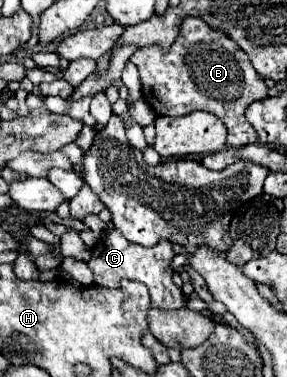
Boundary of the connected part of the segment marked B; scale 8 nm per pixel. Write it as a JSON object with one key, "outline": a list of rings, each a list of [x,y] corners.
{"outline":[[[199,17],[181,21],[179,35],[169,49],[141,47],[131,57],[131,63],[141,73],[143,99],[157,115],[181,117],[191,111],[209,111],[217,115],[229,129],[225,147],[243,147],[257,141],[255,129],[245,119],[245,109],[253,101],[267,97],[263,77],[253,69],[249,57],[225,33],[211,29]]]}

